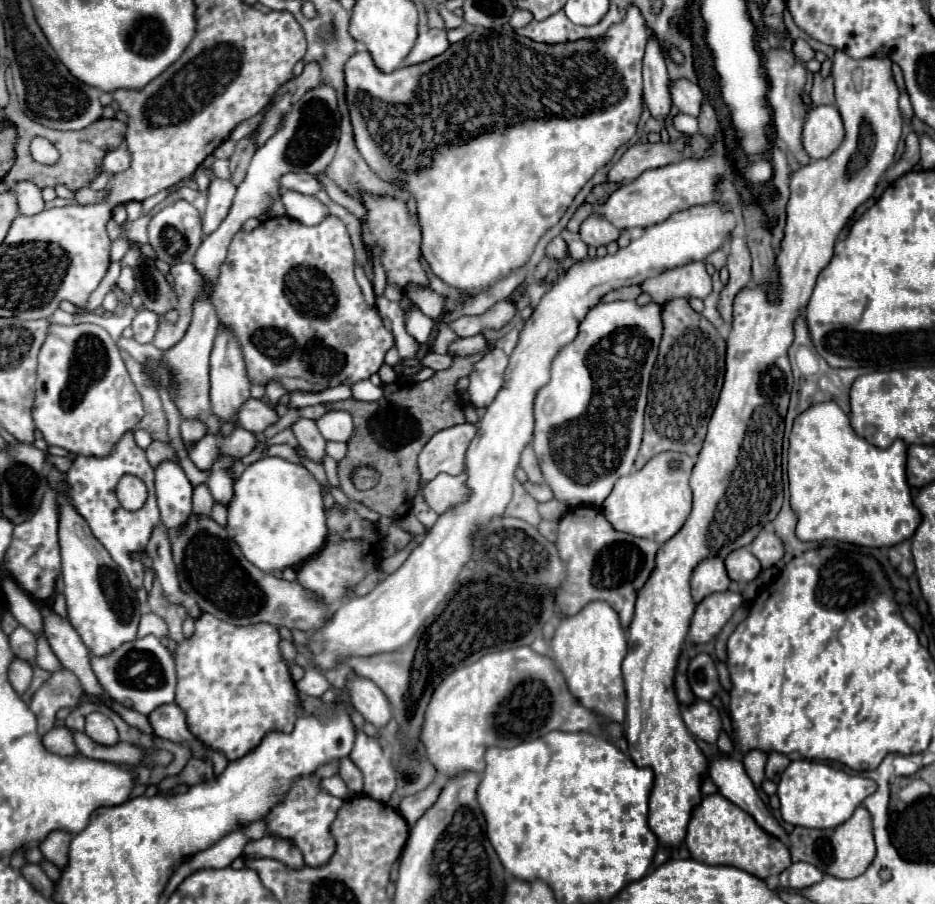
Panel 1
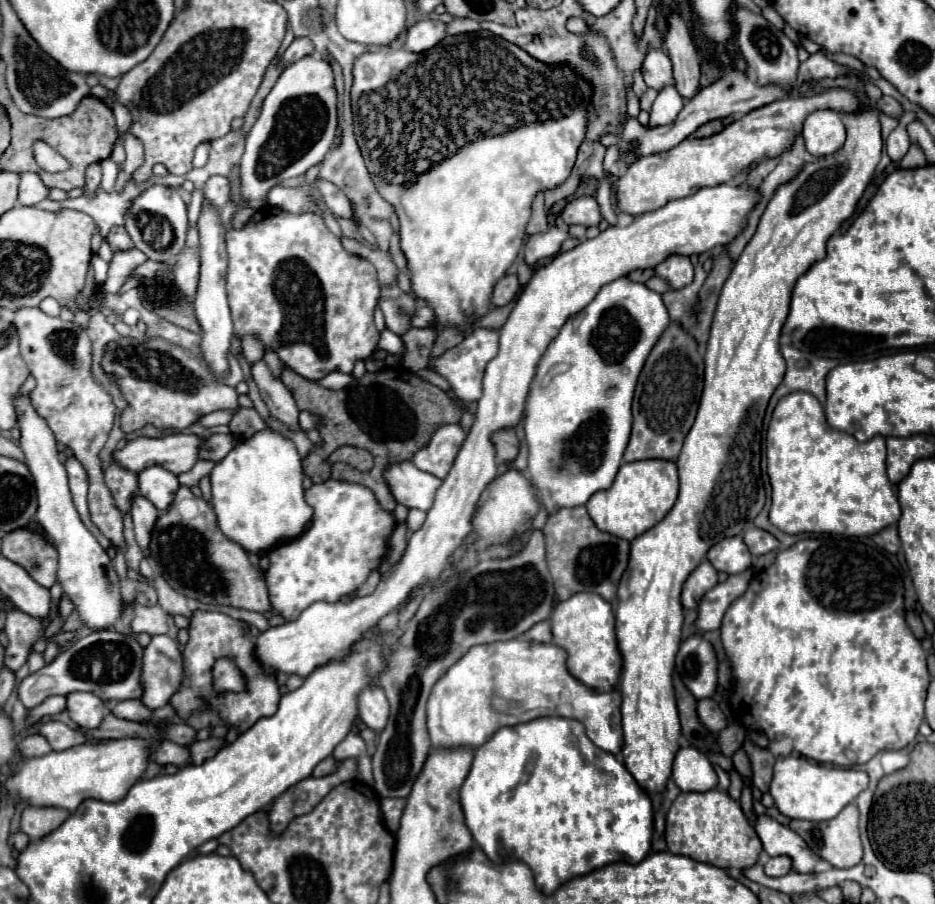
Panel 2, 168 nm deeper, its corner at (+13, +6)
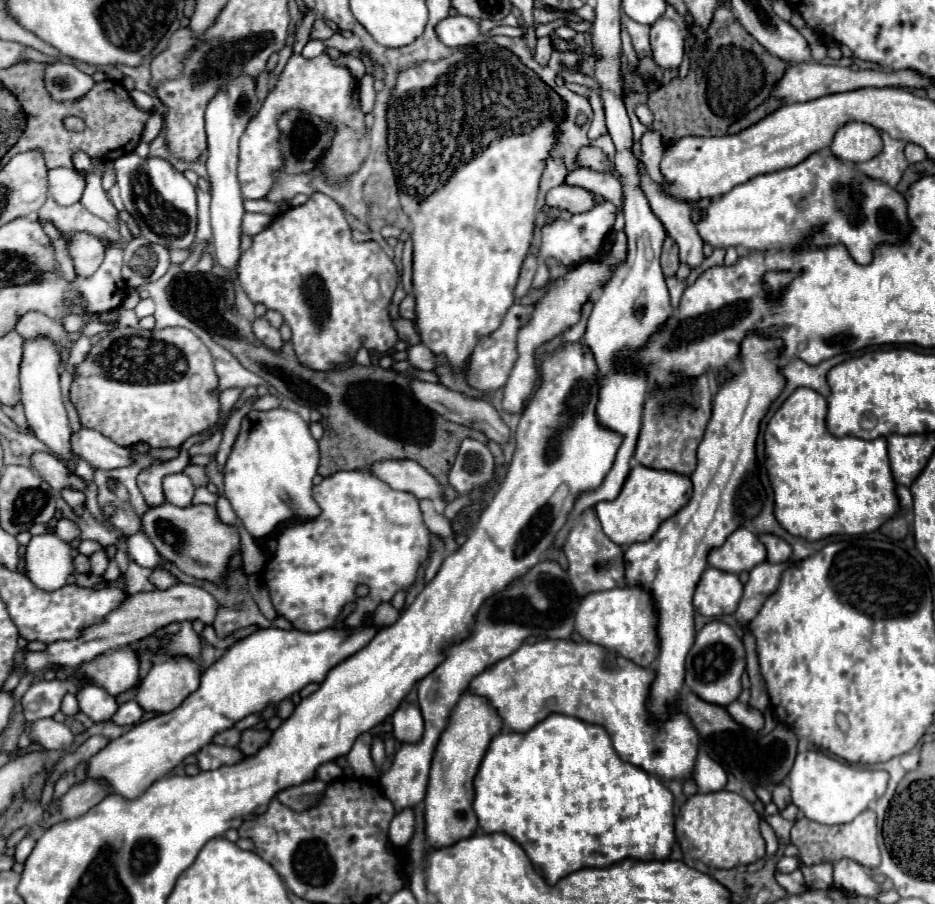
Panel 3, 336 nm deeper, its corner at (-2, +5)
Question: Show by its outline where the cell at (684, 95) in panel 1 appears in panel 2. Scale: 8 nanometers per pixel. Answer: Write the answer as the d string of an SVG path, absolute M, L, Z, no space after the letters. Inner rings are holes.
M649 47L645 53L645 61L641 67L643 79L647 83L647 87L653 89L663 89L665 85L673 85L673 71L671 71L671 61L667 57L665 51L661 49L653 49Z

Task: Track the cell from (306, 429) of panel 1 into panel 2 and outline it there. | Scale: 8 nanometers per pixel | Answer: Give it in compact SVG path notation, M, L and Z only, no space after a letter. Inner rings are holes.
M259 359L257 363L251 365L251 375L257 387L261 389L261 397L267 403L271 415L277 417L289 429L299 429L299 423L297 423L299 409L295 405L295 399L287 391L287 387L281 383L281 379L277 379L271 373L265 359Z

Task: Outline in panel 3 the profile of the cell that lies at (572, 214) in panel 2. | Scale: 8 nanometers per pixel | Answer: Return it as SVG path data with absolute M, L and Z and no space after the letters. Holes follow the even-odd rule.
M556 186L546 194L546 204L556 206L560 210L568 210L570 214L582 214L592 210L598 202L596 196L580 186Z

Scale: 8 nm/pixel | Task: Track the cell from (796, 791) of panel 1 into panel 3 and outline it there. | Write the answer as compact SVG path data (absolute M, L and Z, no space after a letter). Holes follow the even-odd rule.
M808 750L798 754L788 774L792 802L806 818L820 824L844 824L854 820L862 810L868 808L872 800L884 794L886 784L888 784L888 772L842 764L836 758L828 758L818 750Z

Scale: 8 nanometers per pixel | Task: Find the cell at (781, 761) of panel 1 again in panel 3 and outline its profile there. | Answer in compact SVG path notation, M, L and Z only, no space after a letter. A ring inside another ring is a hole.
M784 782L774 784L774 788L772 788L772 800L774 800L774 804L776 804L780 810L790 802L790 790L788 790L788 786L786 786Z

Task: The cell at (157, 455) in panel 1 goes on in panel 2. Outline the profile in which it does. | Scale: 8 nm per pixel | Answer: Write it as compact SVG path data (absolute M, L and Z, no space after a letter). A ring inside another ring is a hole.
M173 433L161 439L139 437L129 441L123 449L113 451L113 459L133 473L141 473L147 467L159 465L173 475L189 471L199 459L199 447L203 439L185 433Z

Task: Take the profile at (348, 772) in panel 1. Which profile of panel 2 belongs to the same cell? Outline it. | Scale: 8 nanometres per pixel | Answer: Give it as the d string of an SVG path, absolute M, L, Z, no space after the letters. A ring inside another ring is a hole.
M327 757L325 761L321 761L321 763L313 769L313 777L325 777L325 775L331 775L333 771L337 771L335 759L333 759L333 757Z

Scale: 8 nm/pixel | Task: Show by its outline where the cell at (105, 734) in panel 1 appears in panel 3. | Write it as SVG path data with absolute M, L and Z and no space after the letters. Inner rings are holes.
M90 684L88 688L82 688L76 694L76 698L78 698L80 710L94 722L108 722L118 710L116 700L108 696L108 692L104 692L102 688L96 688L94 684Z

